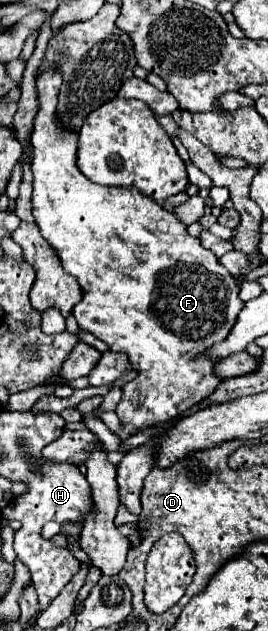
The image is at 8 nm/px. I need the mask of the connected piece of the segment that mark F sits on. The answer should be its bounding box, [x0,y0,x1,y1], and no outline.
[31,54,245,440]

